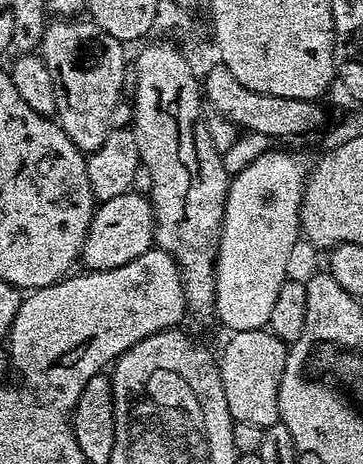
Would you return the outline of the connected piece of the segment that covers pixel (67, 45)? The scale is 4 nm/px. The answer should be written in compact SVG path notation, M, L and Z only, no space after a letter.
M55 19L48 22L41 56L49 67L57 91L55 117L84 155L97 152L113 128L115 108L121 104L123 80L129 77L129 57L124 42L113 39L90 19Z

